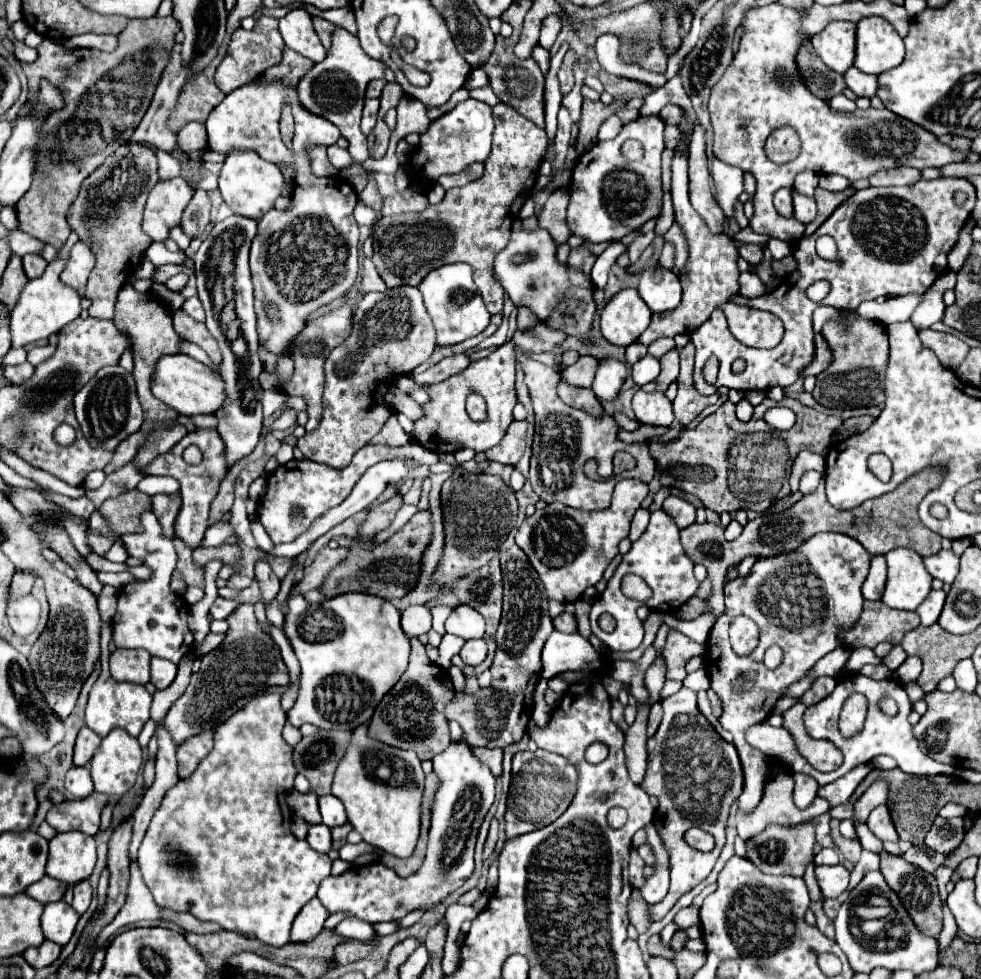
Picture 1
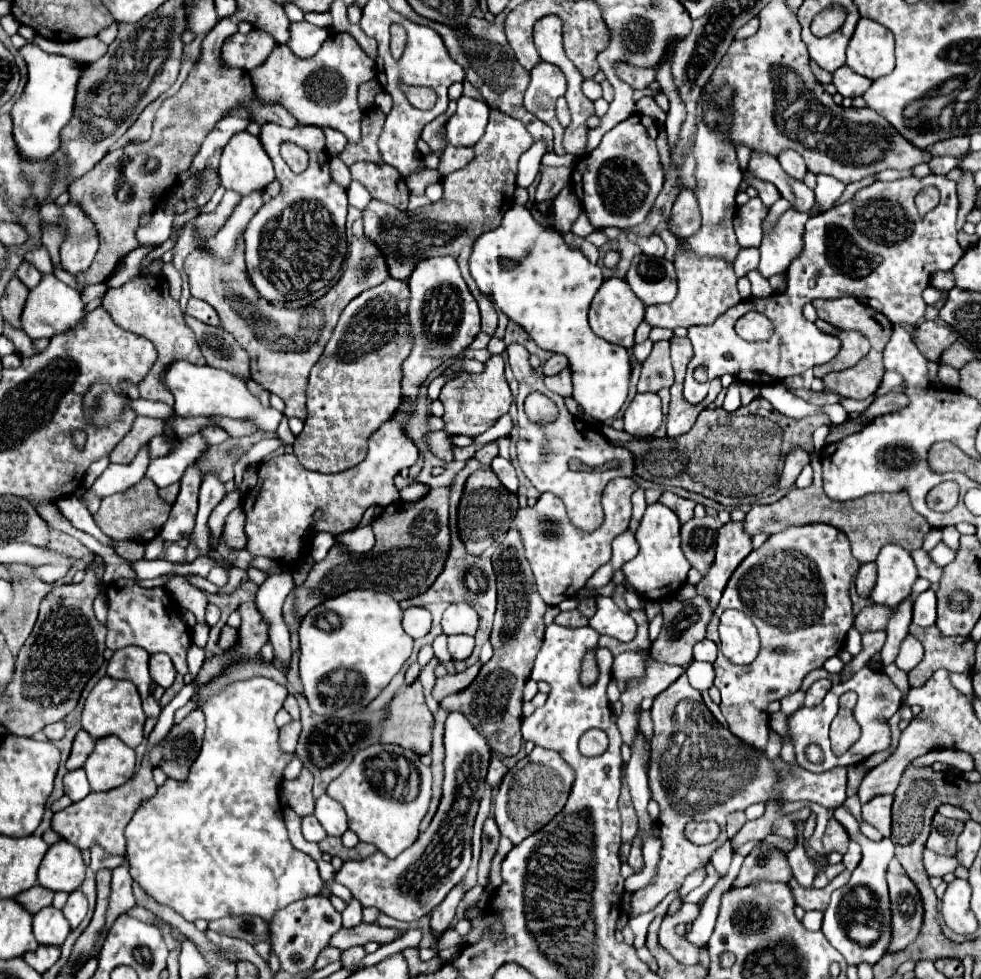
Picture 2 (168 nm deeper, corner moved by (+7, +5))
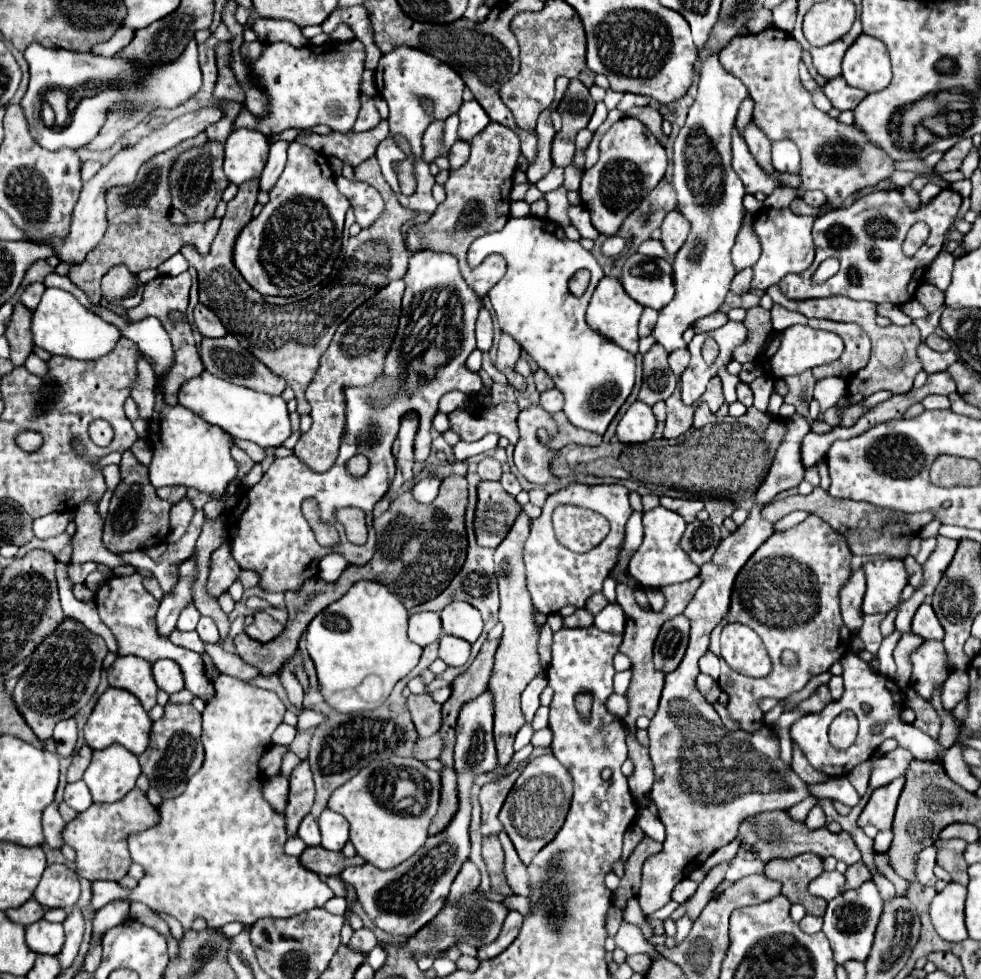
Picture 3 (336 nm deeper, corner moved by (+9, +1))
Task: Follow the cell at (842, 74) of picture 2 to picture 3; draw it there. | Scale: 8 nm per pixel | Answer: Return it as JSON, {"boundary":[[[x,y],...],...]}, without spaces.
{"boundary":[[[842,76],[830,80],[830,82],[824,86],[824,94],[826,94],[828,100],[832,102],[832,106],[838,108],[840,112],[844,112],[844,110],[854,110],[854,108],[866,98],[864,92],[860,92],[858,88],[848,86]]]}

